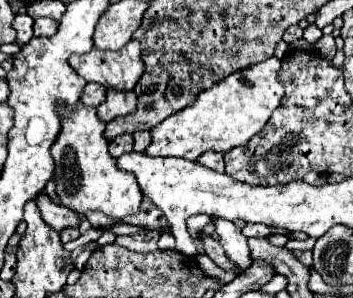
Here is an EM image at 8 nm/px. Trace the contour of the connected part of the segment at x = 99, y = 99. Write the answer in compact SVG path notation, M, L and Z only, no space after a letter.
M87 83L85 89L83 89L83 95L81 95L81 103L85 107L99 107L105 99L105 93L107 89L99 83Z

